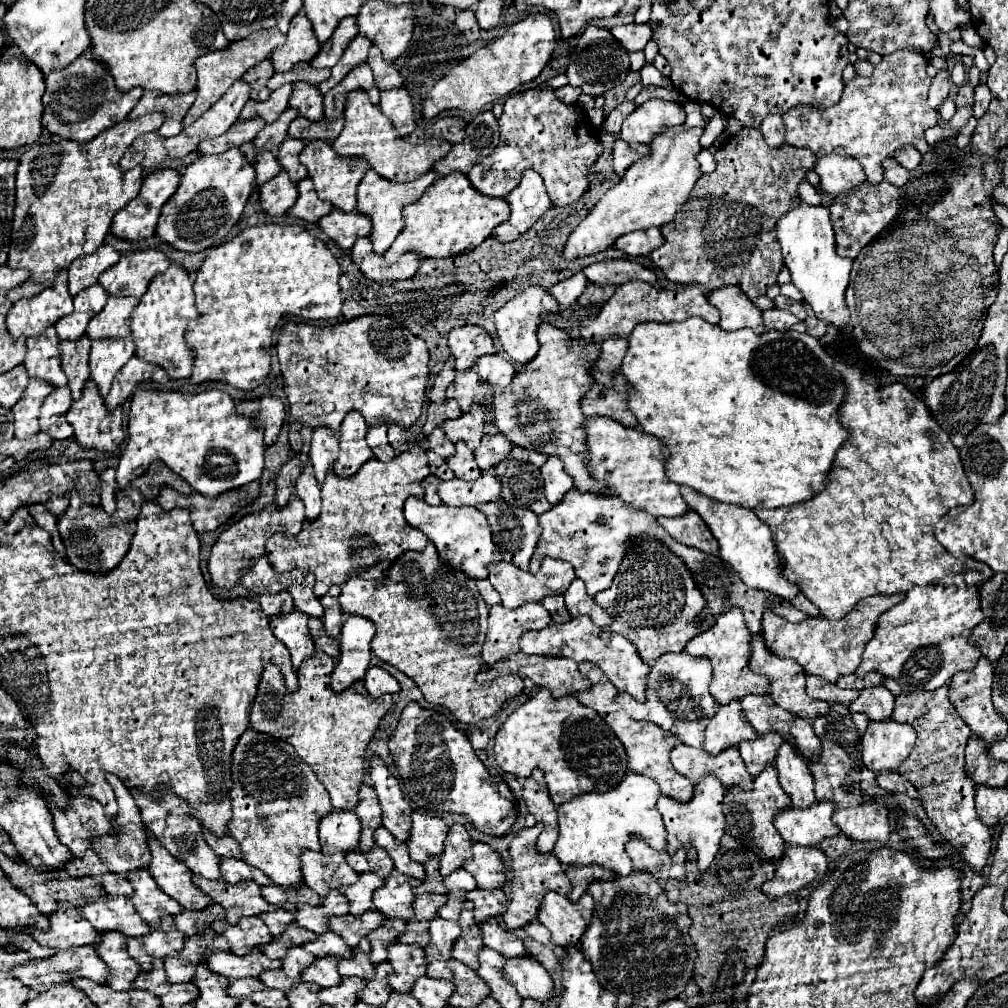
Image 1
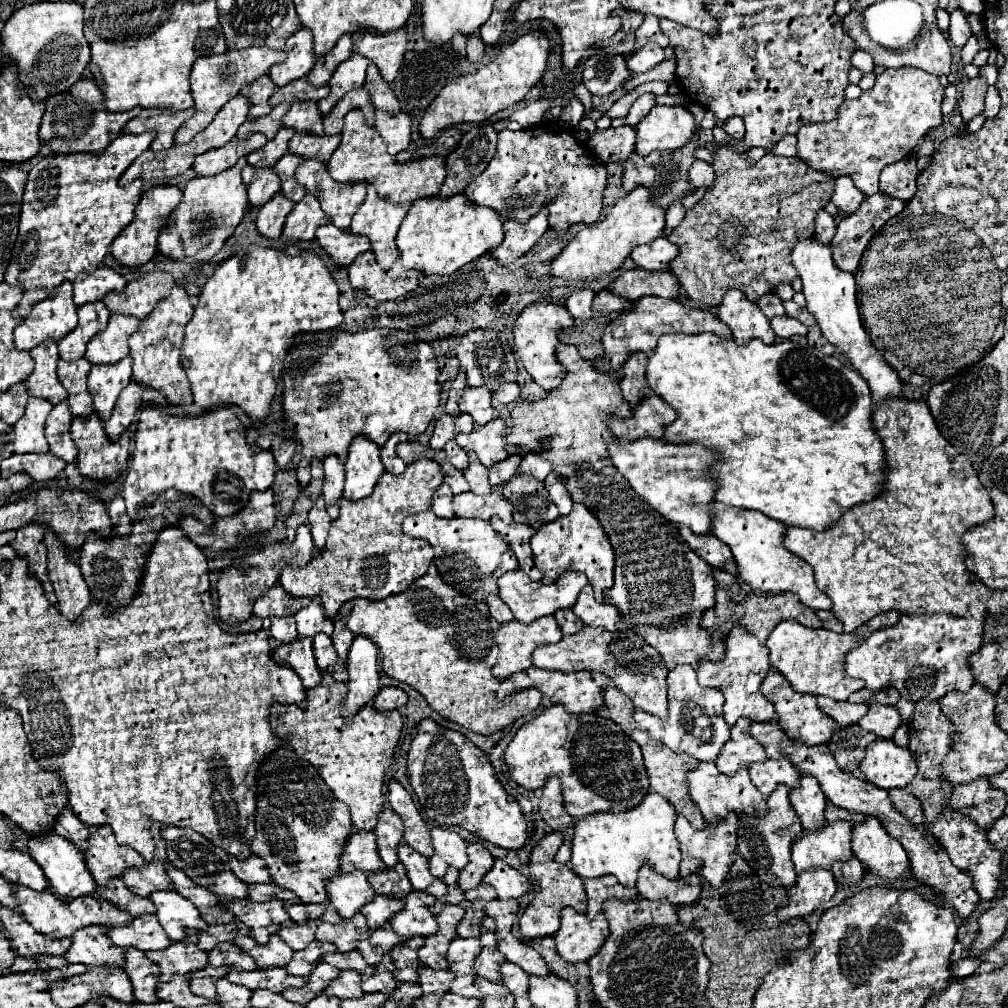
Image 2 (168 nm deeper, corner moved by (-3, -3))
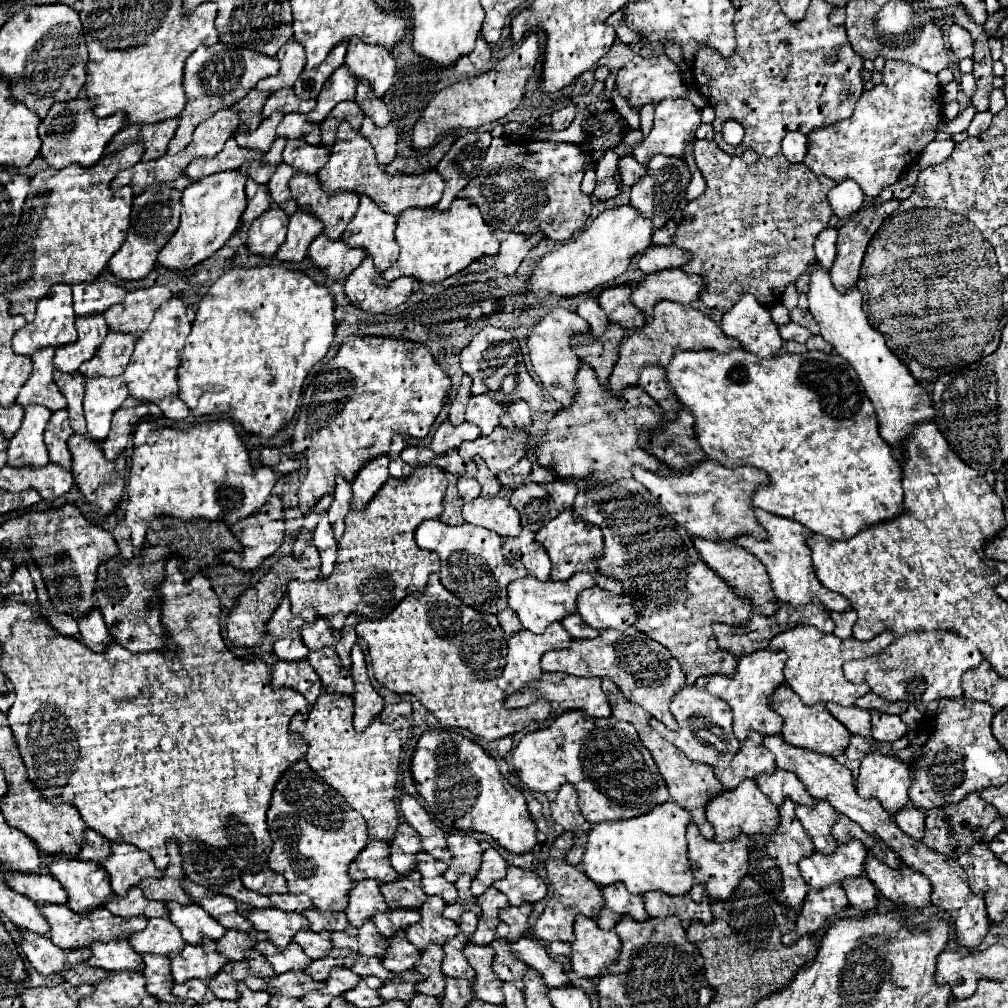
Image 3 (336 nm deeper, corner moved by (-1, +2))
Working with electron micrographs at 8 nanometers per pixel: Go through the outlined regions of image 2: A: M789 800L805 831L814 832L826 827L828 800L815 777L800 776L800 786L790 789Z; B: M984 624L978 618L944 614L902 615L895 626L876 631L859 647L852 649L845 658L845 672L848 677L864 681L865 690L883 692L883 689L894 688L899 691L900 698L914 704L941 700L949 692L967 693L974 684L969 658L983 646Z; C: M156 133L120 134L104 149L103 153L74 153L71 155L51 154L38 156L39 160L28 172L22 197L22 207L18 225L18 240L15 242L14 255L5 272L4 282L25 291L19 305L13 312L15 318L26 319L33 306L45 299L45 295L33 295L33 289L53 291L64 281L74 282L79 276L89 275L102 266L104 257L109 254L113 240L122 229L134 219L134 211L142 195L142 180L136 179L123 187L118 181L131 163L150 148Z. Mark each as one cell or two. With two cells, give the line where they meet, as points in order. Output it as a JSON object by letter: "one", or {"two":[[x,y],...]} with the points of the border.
{"A":"one","B":"one","C":"one"}

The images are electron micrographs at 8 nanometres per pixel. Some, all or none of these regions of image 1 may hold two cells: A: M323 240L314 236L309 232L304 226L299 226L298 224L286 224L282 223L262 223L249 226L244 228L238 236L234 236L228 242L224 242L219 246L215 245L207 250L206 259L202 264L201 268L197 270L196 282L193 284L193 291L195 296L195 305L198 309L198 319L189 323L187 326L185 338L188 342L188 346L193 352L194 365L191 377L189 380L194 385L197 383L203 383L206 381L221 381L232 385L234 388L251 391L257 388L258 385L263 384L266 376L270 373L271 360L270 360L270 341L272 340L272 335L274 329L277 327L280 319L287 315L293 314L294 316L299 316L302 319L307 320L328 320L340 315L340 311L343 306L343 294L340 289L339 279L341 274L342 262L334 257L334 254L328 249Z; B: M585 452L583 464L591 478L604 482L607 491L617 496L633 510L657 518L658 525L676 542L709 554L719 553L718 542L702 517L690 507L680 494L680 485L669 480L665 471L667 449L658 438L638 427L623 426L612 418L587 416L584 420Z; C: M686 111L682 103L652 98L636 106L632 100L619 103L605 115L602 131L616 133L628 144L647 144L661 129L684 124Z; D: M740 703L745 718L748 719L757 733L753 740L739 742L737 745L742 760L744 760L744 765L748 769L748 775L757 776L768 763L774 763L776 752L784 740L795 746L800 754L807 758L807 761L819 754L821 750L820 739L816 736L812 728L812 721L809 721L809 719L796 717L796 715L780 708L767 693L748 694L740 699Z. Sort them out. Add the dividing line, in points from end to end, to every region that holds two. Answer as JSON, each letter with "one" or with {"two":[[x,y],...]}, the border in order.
{"A":"one","B":{"two":[[687,507],[679,515],[660,516],[657,519]]},"C":{"two":[[637,107],[622,121],[620,129],[616,133]]},"D":{"two":[[757,734],[776,730],[784,739]]}}

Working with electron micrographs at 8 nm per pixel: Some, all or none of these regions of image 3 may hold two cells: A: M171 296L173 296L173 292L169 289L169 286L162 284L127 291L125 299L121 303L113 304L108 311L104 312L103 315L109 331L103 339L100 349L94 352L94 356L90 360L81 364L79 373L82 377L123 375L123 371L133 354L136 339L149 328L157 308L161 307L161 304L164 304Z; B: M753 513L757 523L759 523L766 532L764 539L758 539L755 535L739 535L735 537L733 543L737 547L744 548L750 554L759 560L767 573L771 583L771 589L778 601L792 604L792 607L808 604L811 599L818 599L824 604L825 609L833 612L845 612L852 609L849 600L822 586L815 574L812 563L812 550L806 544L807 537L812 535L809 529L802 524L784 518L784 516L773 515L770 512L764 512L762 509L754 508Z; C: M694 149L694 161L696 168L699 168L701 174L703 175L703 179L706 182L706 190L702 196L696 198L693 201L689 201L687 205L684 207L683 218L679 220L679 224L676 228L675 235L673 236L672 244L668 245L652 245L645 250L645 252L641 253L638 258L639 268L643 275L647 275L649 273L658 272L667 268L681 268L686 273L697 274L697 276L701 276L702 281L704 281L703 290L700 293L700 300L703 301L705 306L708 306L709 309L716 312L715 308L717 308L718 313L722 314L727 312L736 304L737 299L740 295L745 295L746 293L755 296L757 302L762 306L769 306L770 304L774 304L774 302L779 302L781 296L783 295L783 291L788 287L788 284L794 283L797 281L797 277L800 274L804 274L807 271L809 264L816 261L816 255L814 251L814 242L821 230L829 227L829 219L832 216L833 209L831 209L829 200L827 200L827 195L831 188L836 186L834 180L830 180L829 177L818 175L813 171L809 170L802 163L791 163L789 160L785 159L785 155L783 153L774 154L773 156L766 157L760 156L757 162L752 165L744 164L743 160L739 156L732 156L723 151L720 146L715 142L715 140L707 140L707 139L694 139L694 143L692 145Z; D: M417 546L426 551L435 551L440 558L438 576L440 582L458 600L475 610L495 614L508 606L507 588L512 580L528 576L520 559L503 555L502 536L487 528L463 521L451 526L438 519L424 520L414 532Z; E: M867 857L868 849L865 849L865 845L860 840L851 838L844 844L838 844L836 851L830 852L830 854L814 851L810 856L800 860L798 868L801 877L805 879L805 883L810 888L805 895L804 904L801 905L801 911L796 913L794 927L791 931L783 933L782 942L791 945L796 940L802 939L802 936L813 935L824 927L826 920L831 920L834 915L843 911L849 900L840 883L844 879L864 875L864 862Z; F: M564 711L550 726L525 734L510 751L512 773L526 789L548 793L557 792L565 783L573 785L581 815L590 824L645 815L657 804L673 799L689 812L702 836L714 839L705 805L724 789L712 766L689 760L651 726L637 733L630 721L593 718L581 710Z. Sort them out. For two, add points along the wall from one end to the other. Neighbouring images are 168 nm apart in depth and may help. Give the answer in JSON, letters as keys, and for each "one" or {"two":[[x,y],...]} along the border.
{"A":{"two":[[109,329],[128,331],[136,338]]},"B":"one","C":{"two":[[672,244],[674,243],[687,250],[691,256],[689,261],[679,266]]},"D":"one","E":{"two":[[839,884],[834,882],[818,890],[810,887]]},"F":{"two":[[638,733],[640,741],[650,754],[662,777],[670,798]]}}

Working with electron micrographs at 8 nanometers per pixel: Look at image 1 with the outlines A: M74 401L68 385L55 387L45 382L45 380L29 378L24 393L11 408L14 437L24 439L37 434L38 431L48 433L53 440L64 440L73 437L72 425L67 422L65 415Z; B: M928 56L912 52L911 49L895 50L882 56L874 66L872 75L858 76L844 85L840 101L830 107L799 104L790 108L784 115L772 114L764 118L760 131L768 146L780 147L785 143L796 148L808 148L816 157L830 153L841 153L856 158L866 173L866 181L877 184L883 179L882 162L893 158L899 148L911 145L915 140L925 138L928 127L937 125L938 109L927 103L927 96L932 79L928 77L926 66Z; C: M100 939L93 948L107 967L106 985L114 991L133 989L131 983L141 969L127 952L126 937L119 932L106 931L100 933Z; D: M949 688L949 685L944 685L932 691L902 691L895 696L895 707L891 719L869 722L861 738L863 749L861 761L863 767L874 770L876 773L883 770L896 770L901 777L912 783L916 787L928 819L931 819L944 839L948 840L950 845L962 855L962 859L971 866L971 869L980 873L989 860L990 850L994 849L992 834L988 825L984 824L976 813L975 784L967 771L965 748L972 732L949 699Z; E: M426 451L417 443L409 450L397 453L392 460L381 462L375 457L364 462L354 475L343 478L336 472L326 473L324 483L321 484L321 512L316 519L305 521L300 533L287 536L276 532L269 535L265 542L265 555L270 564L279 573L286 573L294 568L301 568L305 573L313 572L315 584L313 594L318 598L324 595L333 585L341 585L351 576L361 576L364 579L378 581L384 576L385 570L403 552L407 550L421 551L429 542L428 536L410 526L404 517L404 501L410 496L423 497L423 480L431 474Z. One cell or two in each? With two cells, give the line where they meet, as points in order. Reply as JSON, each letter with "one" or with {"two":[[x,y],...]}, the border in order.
{"A":{"two":[[55,387],[39,407],[38,426],[40,430]]},"B":{"two":[[781,115],[784,129],[785,142]]},"C":"one","D":{"two":[[891,719],[906,721],[916,735],[912,749],[899,764],[898,770]]},"E":"one"}

